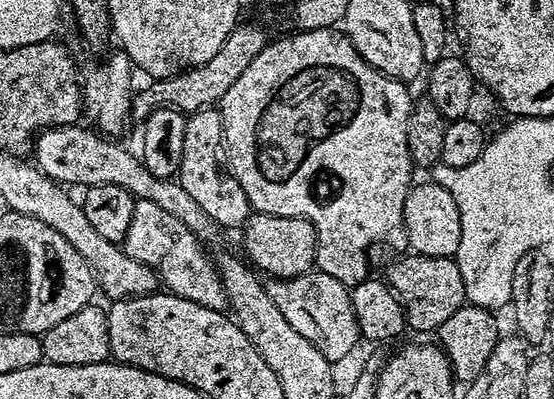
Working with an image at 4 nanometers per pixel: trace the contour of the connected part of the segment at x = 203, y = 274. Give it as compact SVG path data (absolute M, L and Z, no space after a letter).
M151 200L135 201L132 224L128 228L124 248L128 256L132 256L132 260L140 260L140 264L148 264L148 268L155 270L161 285L169 293L184 300L192 300L196 304L204 304L204 308L221 311L227 309L226 293L215 259L209 258L202 251L203 243L180 219L176 219Z

